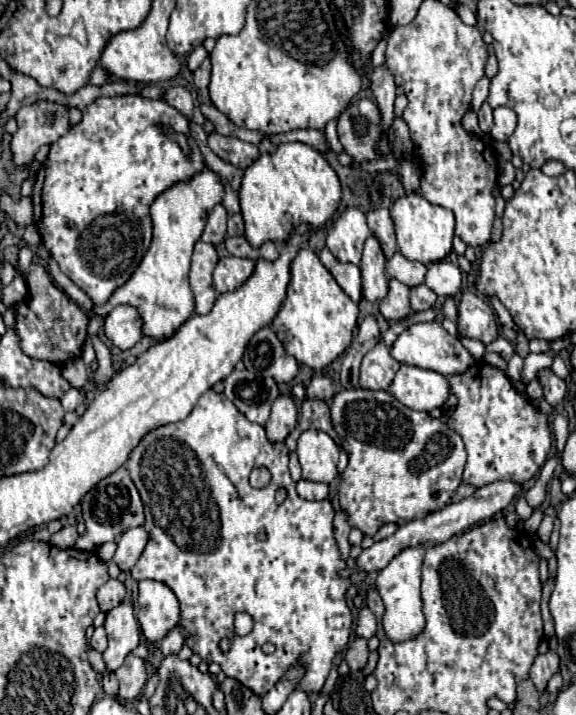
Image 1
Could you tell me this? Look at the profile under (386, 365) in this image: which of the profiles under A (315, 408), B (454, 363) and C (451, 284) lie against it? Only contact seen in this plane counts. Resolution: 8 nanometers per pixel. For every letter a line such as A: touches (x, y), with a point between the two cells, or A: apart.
A: apart
B: touches (393, 357)
C: apart

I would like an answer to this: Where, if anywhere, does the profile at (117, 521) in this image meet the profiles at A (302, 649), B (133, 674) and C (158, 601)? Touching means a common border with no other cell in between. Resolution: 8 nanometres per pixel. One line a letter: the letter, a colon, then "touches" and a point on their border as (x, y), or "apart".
A: touches (133, 482)
B: apart
C: apart

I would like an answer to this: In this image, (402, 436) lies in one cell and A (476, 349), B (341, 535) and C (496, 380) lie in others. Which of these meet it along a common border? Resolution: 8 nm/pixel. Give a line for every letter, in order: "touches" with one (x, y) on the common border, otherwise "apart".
A: apart
B: touches (346, 516)
C: touches (463, 444)

